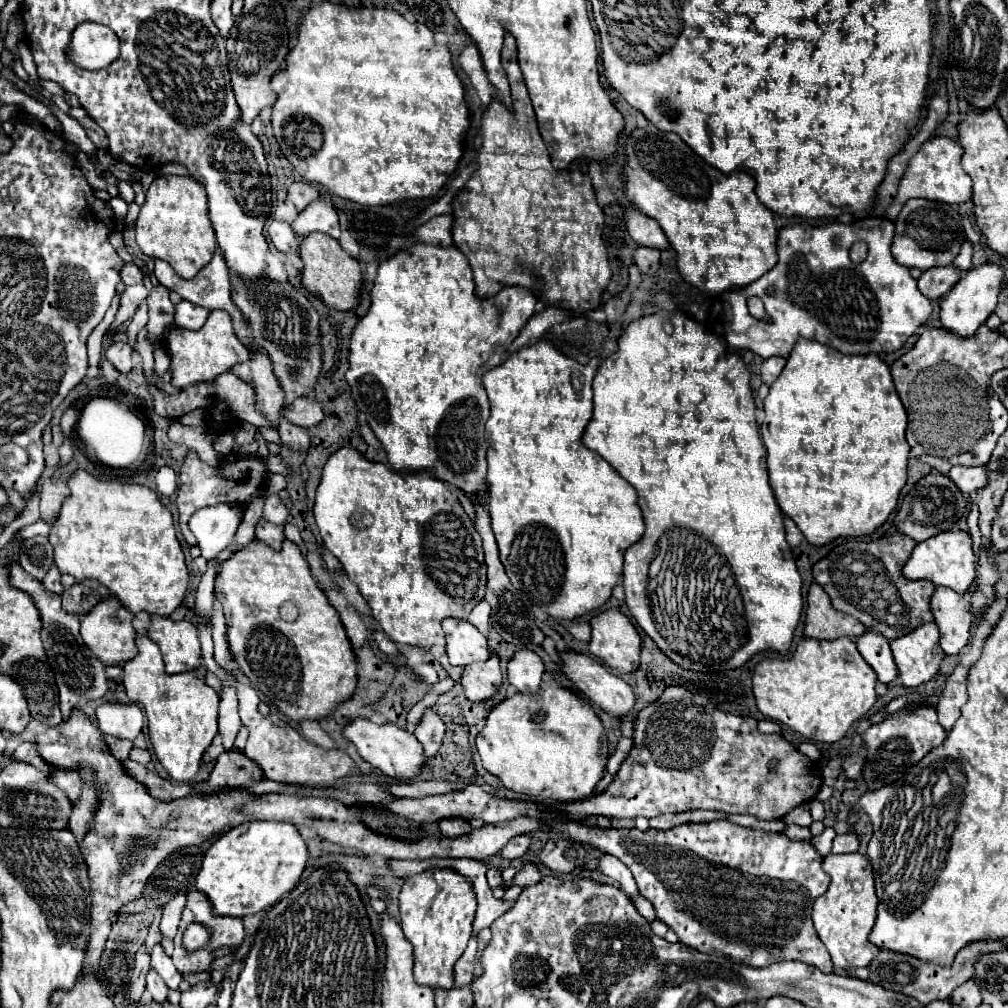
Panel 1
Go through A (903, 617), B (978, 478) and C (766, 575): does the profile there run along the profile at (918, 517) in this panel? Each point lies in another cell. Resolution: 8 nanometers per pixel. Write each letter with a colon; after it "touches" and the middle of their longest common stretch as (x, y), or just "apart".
A: touches (907, 535)
B: touches (958, 486)
C: apart

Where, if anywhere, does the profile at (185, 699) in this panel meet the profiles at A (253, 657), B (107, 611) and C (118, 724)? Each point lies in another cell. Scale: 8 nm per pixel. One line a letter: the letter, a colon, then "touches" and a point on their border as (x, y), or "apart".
A: apart
B: touches (136, 651)
C: touches (142, 710)

